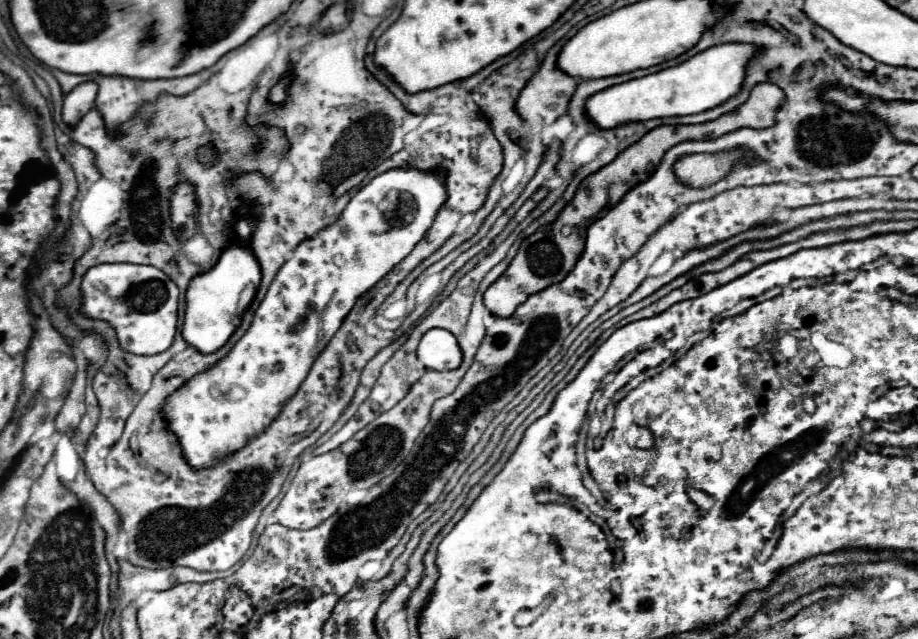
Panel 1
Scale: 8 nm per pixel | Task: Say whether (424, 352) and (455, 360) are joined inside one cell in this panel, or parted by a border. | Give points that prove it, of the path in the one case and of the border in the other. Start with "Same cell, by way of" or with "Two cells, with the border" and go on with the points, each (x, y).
Same cell, by way of (454, 359)

